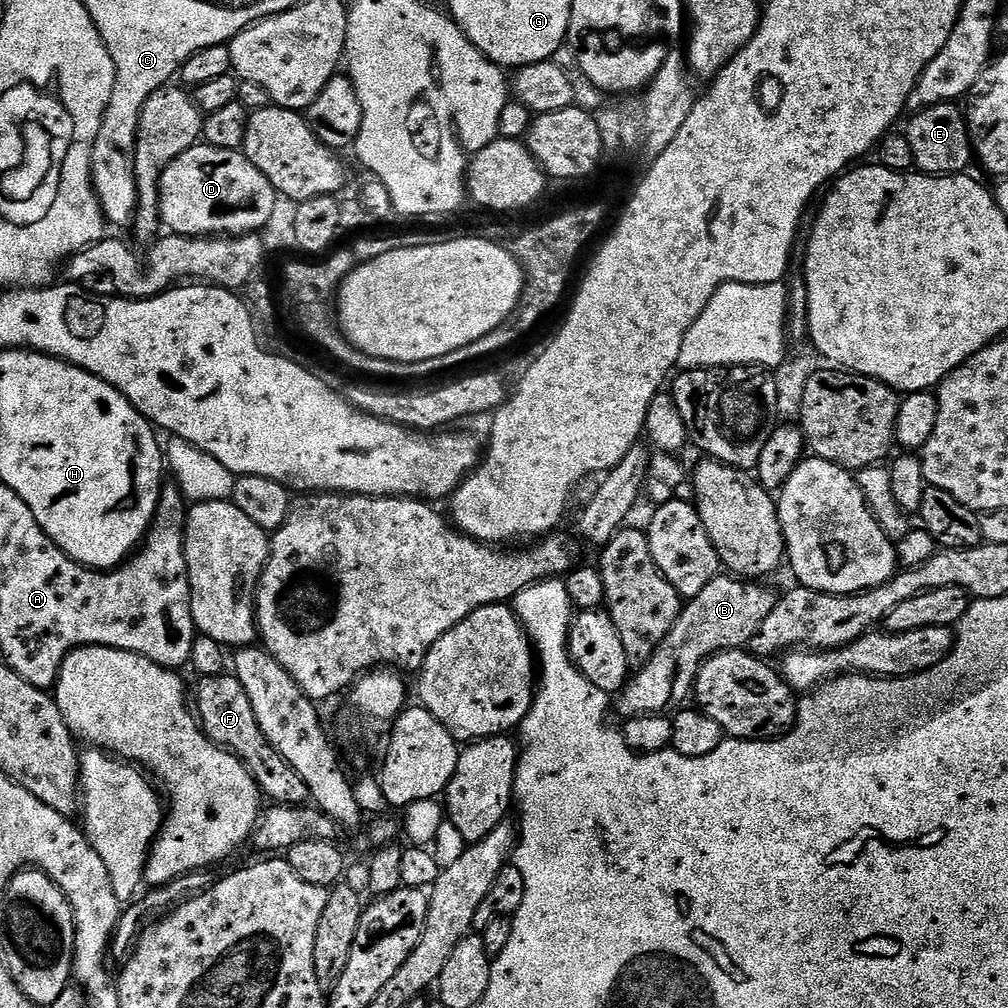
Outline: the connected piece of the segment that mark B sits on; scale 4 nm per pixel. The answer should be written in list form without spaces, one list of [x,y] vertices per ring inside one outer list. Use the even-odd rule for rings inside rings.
[[[721,574],[713,578],[702,594],[691,597],[681,607],[678,622],[674,622],[670,634],[666,634],[658,650],[654,650],[644,667],[624,685],[624,691],[617,699],[620,701],[617,704],[615,701],[615,711],[617,708],[621,717],[627,718],[668,714],[683,705],[683,700],[693,695],[700,667],[717,652],[740,650],[751,645],[754,634],[758,634],[758,626],[762,626],[770,610],[774,610],[777,593],[760,584],[763,583],[749,582],[735,574]]]

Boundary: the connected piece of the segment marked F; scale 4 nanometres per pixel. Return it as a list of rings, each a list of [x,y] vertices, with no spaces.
[[[236,675],[205,676],[197,679],[196,700],[194,696],[194,712],[198,723],[209,738],[219,748],[225,748],[248,767],[248,772],[254,782],[260,787],[261,793],[268,796],[273,805],[284,804],[288,808],[299,808],[311,801],[310,789],[305,779],[291,768],[290,764],[282,758],[278,751],[266,740],[265,734],[258,726],[254,716],[254,709],[247,698],[246,690]]]

